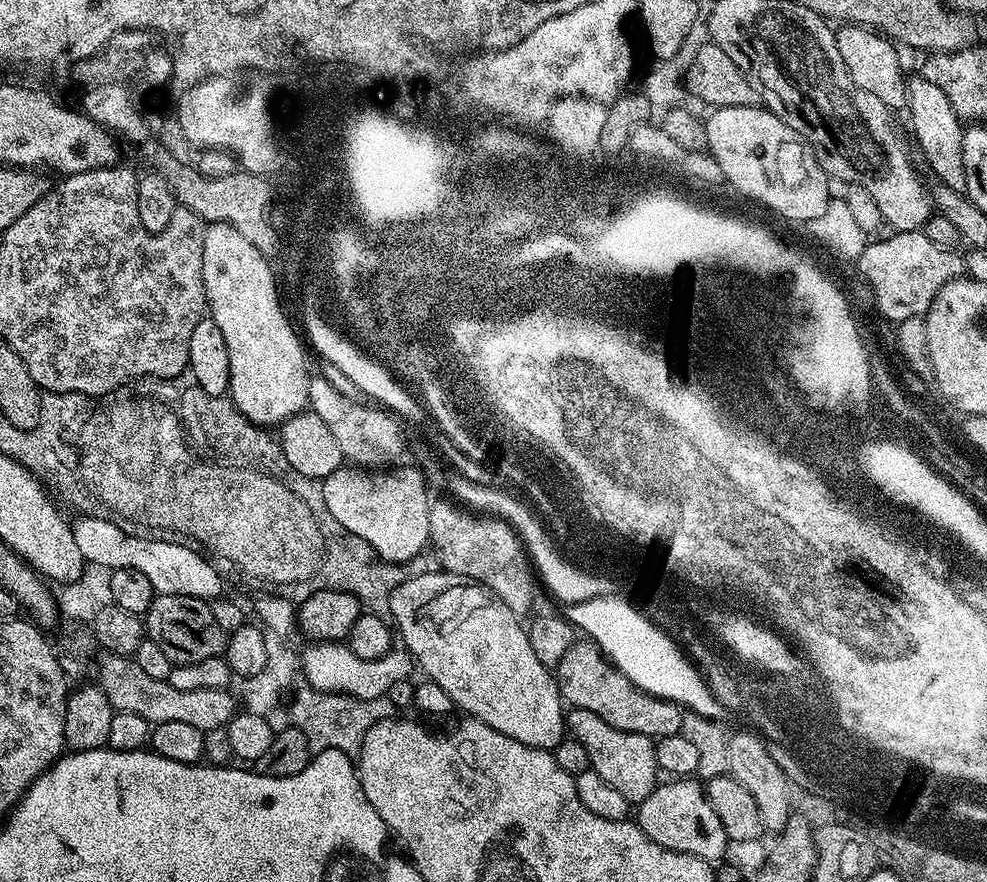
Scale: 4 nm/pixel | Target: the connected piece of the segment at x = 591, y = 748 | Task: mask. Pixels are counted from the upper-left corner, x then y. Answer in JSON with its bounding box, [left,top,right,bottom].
[566,707,658,806]

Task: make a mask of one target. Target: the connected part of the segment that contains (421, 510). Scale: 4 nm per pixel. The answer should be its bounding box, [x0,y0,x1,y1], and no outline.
[320,466,430,566]

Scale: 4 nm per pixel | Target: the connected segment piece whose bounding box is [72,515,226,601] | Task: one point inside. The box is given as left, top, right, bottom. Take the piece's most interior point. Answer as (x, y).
(174, 570)

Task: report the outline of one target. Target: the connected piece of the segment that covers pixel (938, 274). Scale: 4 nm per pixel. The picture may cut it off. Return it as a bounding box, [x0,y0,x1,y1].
[858,231,965,321]

